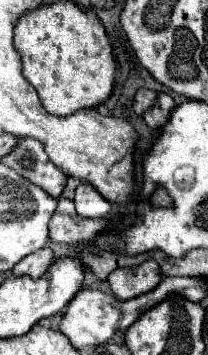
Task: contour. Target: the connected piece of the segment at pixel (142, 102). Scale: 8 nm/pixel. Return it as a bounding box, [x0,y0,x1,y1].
[133,89,157,115]

